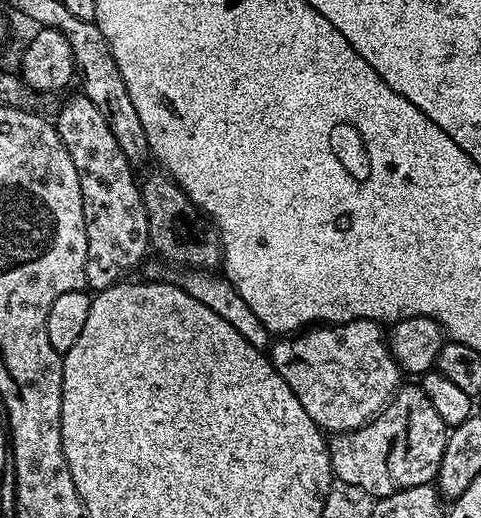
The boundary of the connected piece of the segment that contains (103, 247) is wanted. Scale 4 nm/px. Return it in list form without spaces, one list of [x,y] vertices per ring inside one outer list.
[[[75,94],[75,98],[63,104],[62,111],[56,117],[56,129],[80,176],[86,217],[84,228],[88,240],[84,264],[86,286],[97,292],[118,285],[129,275],[126,274],[129,270],[143,265],[147,257],[145,254],[150,250],[150,233],[140,182],[130,171],[133,170],[131,162],[124,152],[120,152],[120,144],[116,144],[116,136],[112,136],[104,116],[100,116],[100,108],[96,108],[96,104],[92,104],[85,94]]]

